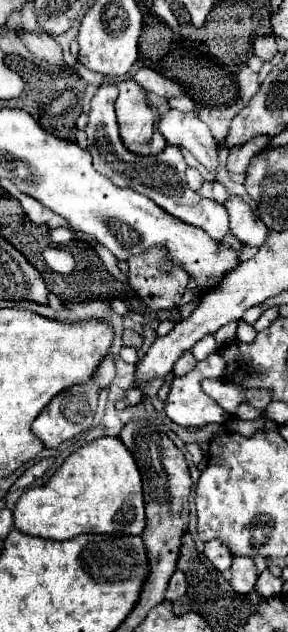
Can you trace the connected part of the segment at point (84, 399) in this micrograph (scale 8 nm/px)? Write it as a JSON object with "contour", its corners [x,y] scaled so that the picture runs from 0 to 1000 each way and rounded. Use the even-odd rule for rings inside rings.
{"contour":[[[368,565],[368,571],[347,574],[319,606],[299,606],[278,612],[243,612],[236,619],[215,619],[208,625],[194,625],[194,631],[181,631],[181,638],[167,638],[167,644],[111,669],[111,685],[153,701],[160,710],[194,710],[208,701],[278,688],[285,682],[299,682],[319,672],[319,660],[326,660],[333,638],[340,638],[340,619],[389,606],[396,590],[403,590],[396,587],[396,568]]]}

